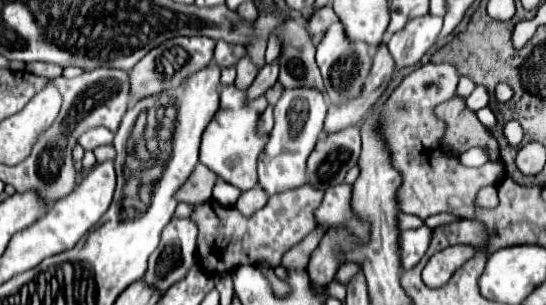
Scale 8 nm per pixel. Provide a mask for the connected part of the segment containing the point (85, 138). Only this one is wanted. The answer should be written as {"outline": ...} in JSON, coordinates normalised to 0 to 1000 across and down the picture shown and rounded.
{"outline":[[[172,416],[172,423],[161,423],[158,436],[147,443],[143,469],[154,482],[154,489],[176,489],[183,475],[201,475],[209,456],[209,443],[194,423],[194,416]]]}

